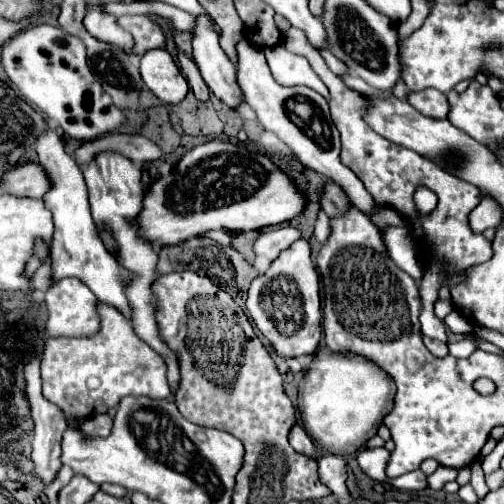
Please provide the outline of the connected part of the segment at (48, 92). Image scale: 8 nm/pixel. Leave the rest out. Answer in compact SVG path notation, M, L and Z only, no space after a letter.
M34 25L10 39L2 47L2 67L20 93L54 119L72 139L92 141L120 129L128 121L124 111L112 103L100 81L92 75L84 43L60 27Z

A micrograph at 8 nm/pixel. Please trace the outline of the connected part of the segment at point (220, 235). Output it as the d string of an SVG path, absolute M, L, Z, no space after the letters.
M212 230L205 233L204 236L216 241L216 243L219 245L228 247L231 246L231 234L229 232L222 230Z

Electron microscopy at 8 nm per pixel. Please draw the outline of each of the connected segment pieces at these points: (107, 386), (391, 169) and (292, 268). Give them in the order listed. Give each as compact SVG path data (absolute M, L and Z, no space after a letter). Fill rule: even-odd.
M98 301L100 329L90 337L56 337L46 341L42 357L42 395L58 405L68 427L78 429L80 419L106 413L126 395L148 395L164 399L170 395L164 359L136 337L132 325L116 307Z
M290 29L284 33L282 47L286 47L292 53L298 53L308 59L316 75L324 81L324 85L330 89L330 113L336 129L340 131L342 137L342 163L350 167L364 183L368 193L378 205L392 207L400 211L408 221L418 219L422 227L422 241L420 253L424 255L424 279L420 281L420 301L422 301L422 311L420 311L420 323L422 323L422 333L430 339L446 341L446 327L444 323L434 315L434 303L438 301L438 289L444 285L444 275L450 271L464 271L472 265L480 265L492 257L492 243L480 235L472 233L468 225L468 213L480 203L480 191L476 187L468 187L468 183L460 181L458 177L450 175L448 171L442 171L436 167L432 161L420 157L414 151L408 151L382 135L378 135L370 125L364 121L364 97L344 85L340 77L336 77L322 55L308 43L306 35L300 29ZM416 185L426 185L438 195L438 207L430 215L418 215L416 205L414 205L414 191Z
M306 239L292 243L280 253L270 269L256 277L248 289L246 309L252 323L268 339L278 355L284 359L314 355L322 327L320 327L320 277L310 257L310 245Z

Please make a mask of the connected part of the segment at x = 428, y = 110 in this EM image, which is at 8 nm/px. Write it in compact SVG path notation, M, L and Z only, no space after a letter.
M426 89L426 91L418 91L418 93L410 93L408 95L408 103L424 113L426 117L432 117L432 119L446 119L448 117L448 99L444 93L436 91L436 89Z

